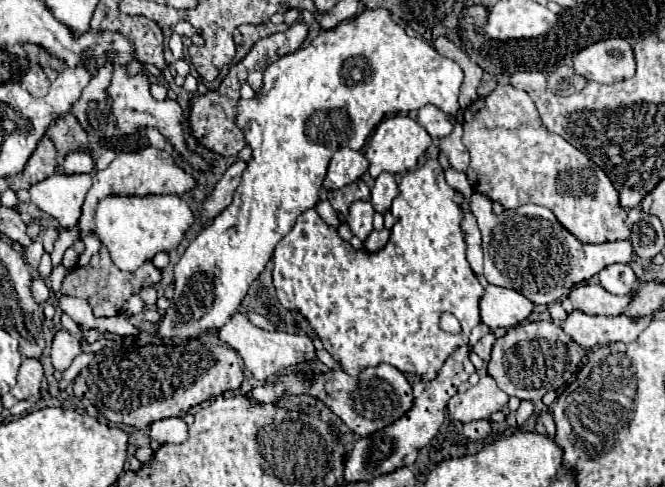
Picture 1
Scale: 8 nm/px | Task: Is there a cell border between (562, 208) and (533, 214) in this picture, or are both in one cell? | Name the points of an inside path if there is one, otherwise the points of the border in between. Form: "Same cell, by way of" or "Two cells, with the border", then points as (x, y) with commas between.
Two cells, with the border (505, 210), (517, 209), (522, 205), (530, 203), (547, 207), (554, 213), (562, 227), (565, 227), (582, 243), (600, 244), (630, 240)

